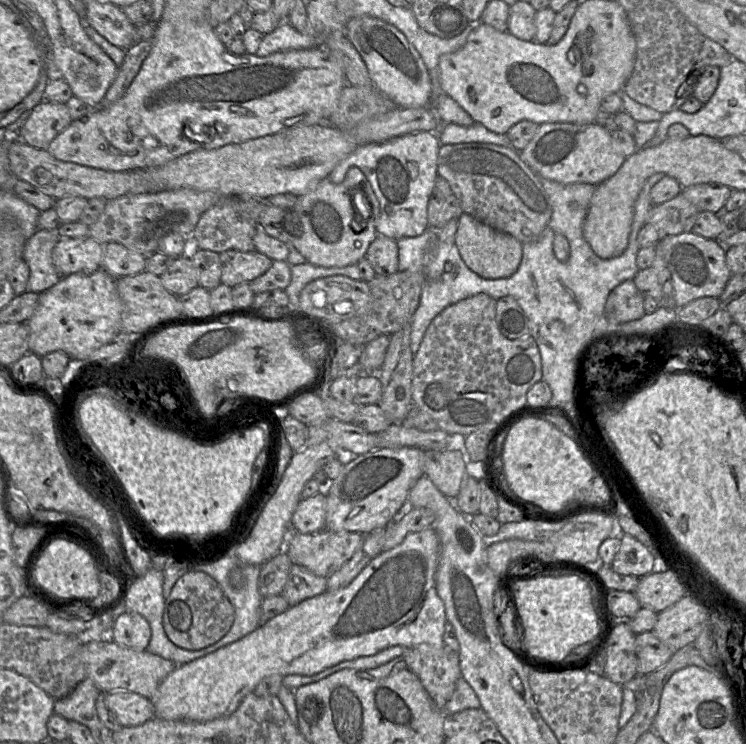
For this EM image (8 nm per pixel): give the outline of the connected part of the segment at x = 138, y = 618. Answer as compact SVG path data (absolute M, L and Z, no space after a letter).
M126 611L114 623L109 638L123 647L146 651L151 639L151 627L142 615Z

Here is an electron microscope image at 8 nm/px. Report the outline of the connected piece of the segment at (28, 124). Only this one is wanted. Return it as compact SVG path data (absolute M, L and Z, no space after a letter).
M44 99L30 112L30 116L18 132L18 138L37 148L47 149L52 140L72 123L66 103Z

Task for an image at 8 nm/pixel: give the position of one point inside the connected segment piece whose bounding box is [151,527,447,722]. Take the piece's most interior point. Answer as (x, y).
(393, 601)

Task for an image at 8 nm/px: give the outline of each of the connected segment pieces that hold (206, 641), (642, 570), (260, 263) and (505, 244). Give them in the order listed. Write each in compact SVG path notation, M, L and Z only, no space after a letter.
M190 571L174 584L165 600L163 627L169 640L186 650L200 650L218 642L233 625L235 609L222 588L210 575Z
M629 534L620 535L619 549L610 565L614 572L643 577L651 572L653 564L653 555L642 543Z
M227 250L220 255L221 283L231 288L250 283L263 275L273 261L260 252L240 252Z
M466 213L458 218L454 244L467 267L485 279L512 276L518 270L523 255L523 244L515 237L500 232Z

